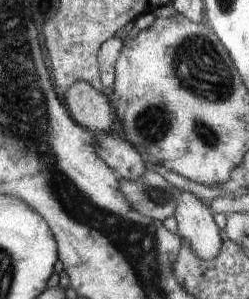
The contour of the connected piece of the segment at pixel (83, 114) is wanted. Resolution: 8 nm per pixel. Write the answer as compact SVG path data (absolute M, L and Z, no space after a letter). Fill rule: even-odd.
M80 81L74 83L61 98L77 125L92 133L109 132L114 121L114 109L100 91Z

